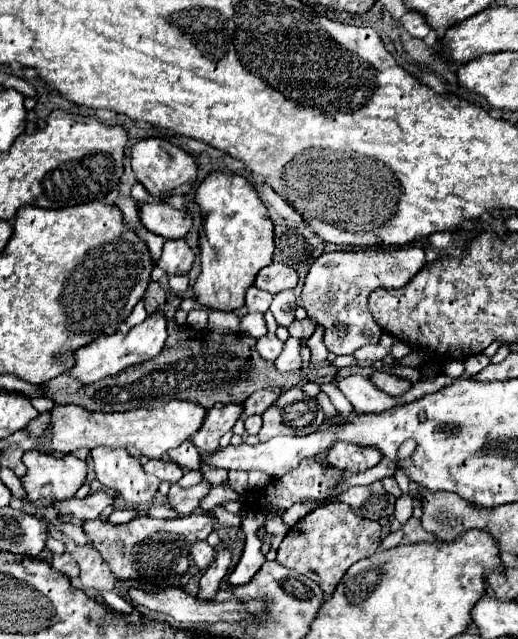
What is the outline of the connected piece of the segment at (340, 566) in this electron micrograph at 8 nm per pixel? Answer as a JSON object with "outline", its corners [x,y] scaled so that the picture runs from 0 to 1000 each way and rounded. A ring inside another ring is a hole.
{"outline":[[[645,784],[595,803],[556,831],[556,837],[537,856],[537,881],[571,890],[575,897],[610,909],[625,931],[637,934],[653,909],[664,903],[668,890],[730,859],[734,834],[734,818],[703,812],[672,790]]]}

